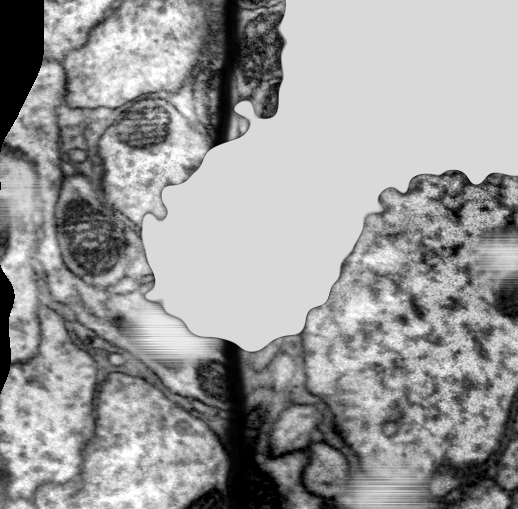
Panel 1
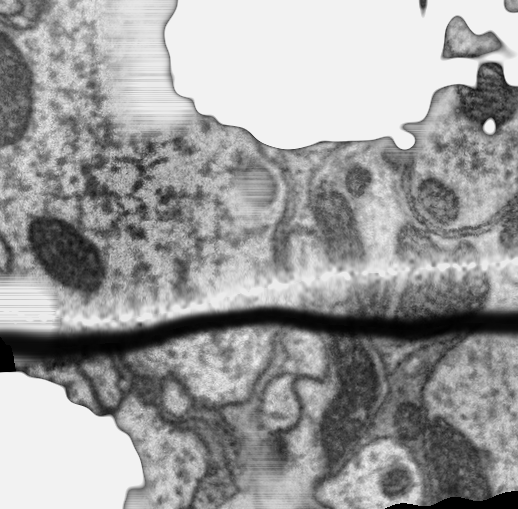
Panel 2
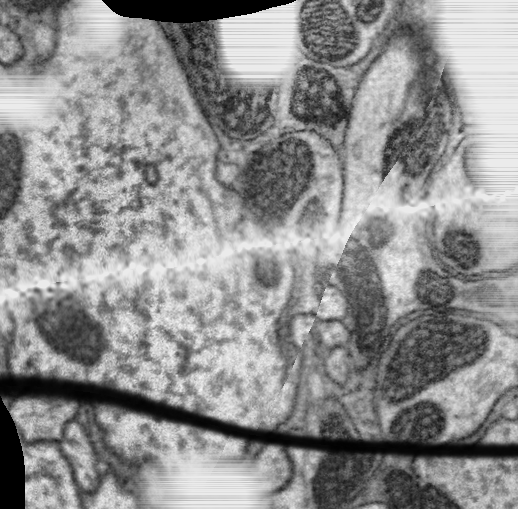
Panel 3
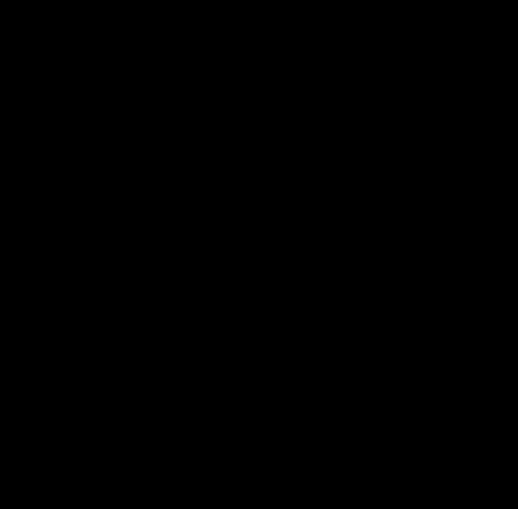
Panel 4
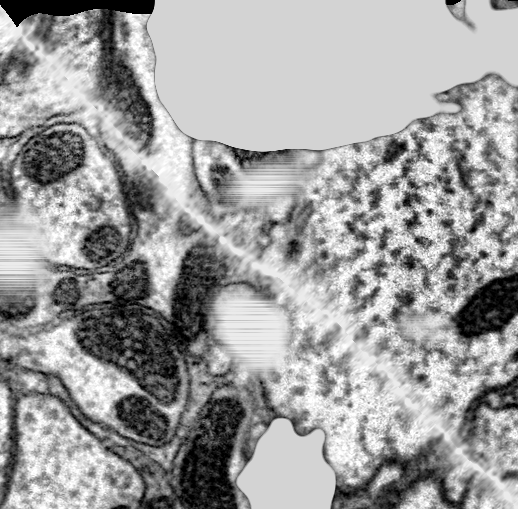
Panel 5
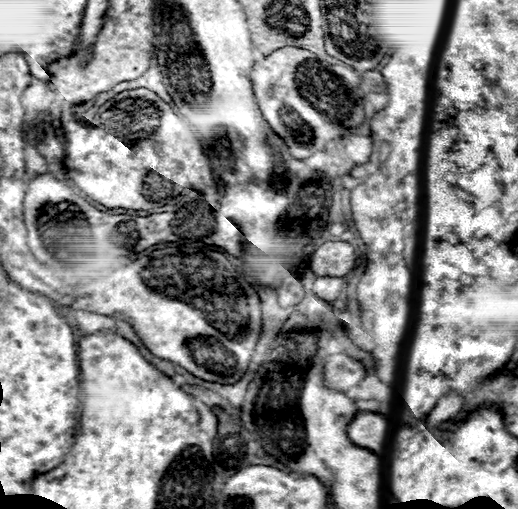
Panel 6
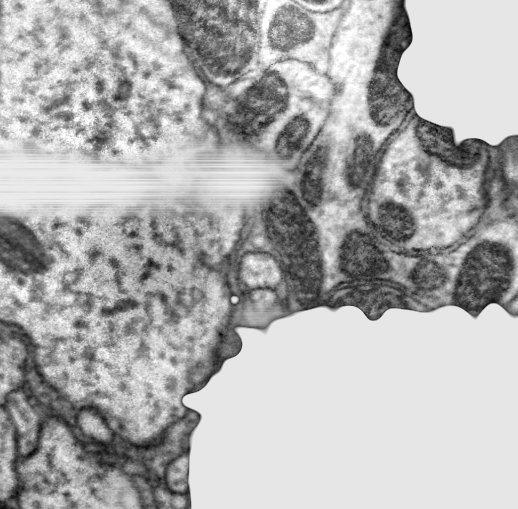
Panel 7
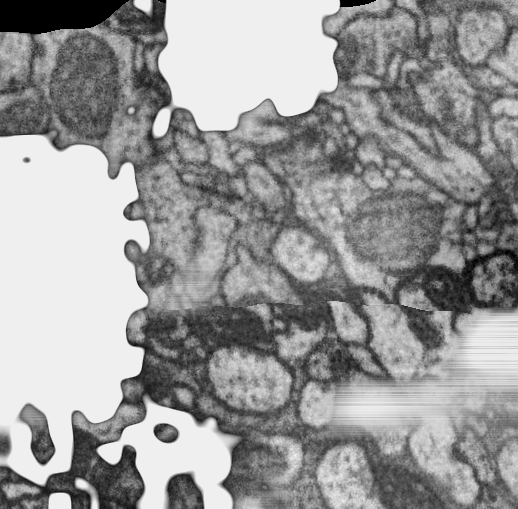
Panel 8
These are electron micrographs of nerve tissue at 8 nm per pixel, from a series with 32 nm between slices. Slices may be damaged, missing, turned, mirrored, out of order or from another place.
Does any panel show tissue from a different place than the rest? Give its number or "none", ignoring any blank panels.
8

